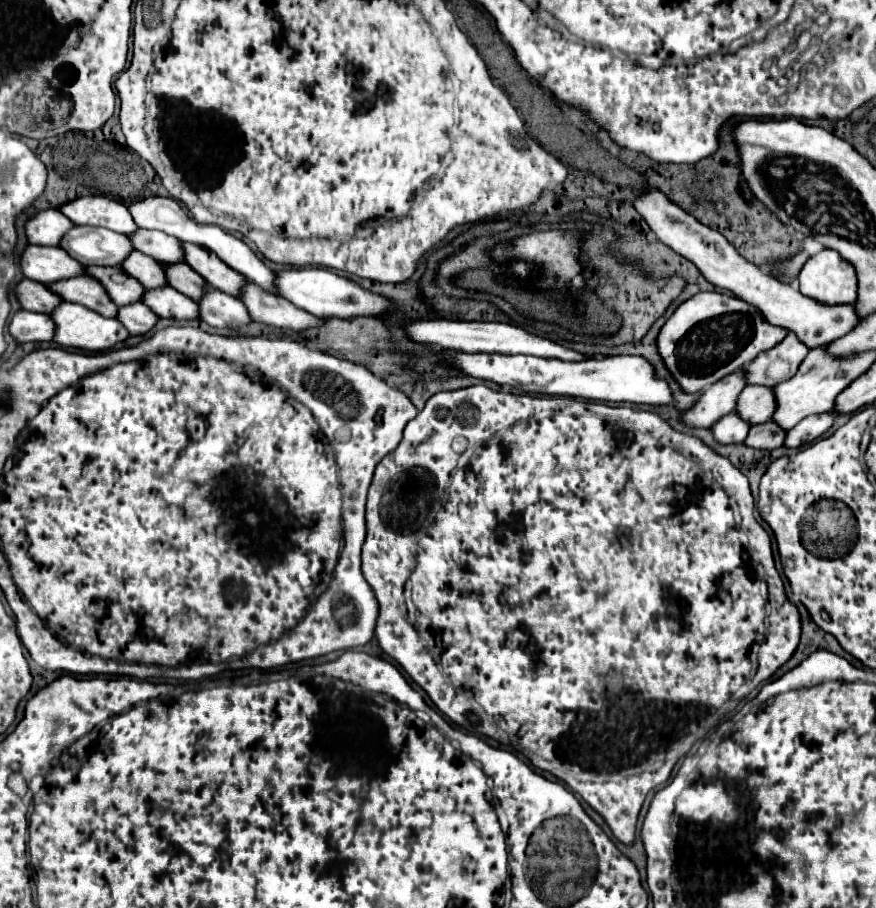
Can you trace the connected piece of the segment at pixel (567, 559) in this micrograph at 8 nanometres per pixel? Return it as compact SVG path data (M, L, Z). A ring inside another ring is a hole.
M484 384L470 386L470 388L460 388L460 390L436 392L434 396L428 398L424 410L406 424L404 438L398 444L398 448L392 450L378 464L378 468L374 472L370 492L368 492L368 504L366 504L368 536L366 536L366 542L364 542L364 548L362 548L362 574L364 574L366 582L372 586L374 594L376 594L376 600L378 600L378 608L380 608L378 610L378 622L376 622L378 644L388 656L392 656L406 670L406 674L430 696L430 700L438 706L438 710L442 714L446 714L454 724L462 726L466 732L484 734L484 736L494 738L496 742L500 742L504 746L510 746L516 752L522 752L538 770L550 772L552 776L556 776L558 780L568 784L576 794L580 794L606 820L606 824L610 826L610 830L614 832L614 836L620 842L632 844L638 812L640 812L640 808L644 804L646 794L652 788L662 786L670 778L674 764L682 756L688 754L692 744L700 736L704 736L710 728L718 726L720 720L730 710L734 710L744 696L748 696L754 688L758 688L758 684L768 680L782 664L786 664L790 660L790 656L798 648L800 626L802 626L800 612L798 612L796 604L786 596L784 582L782 582L782 578L780 578L780 574L778 574L778 570L774 566L770 536L756 522L756 518L752 514L752 508L754 508L754 498L750 494L748 478L728 458L714 452L700 438L674 430L656 412L634 410L629 407L610 407L602 404L602 402L586 402L586 400L576 400L576 398L570 398L570 396L532 396L532 394L526 394L526 392L520 394L520 392L510 392L510 390L492 390L492 388L488 388ZM732 502L738 504L736 512L732 510ZM412 572L416 572L414 580L412 580L412 602L418 608L414 624L410 622L408 610L404 608L404 584L406 584L406 580L410 578ZM758 634L760 634L760 650L752 650L752 662L750 662L750 646L754 646L758 642Z

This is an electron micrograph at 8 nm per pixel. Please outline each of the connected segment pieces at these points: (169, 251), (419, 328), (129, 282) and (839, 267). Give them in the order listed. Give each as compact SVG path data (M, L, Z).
M140 230L130 236L134 248L142 254L152 256L160 264L180 264L184 262L184 248L182 242L174 236L156 230Z
M418 320L406 326L408 338L414 342L424 342L424 344L436 344L440 348L452 348L458 352L484 352L484 354L532 354L540 358L558 358L558 360L590 360L592 356L570 350L558 342L552 342L548 338L536 336L526 332L524 328L516 324L506 324L506 322L458 322L458 320Z
M88 268L88 276L94 276L100 280L100 284L106 288L108 296L116 306L128 306L134 302L142 302L146 288L136 280L130 278L122 268Z
M822 250L808 258L798 276L800 292L826 304L856 302L858 278L840 254L834 250Z

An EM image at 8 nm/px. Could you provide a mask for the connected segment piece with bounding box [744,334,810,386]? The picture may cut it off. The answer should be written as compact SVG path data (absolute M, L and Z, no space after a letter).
M786 336L774 348L762 352L754 362L746 364L746 378L748 384L762 384L762 386L776 386L796 374L796 368L802 364L804 356L808 354L808 346L800 344L796 336Z

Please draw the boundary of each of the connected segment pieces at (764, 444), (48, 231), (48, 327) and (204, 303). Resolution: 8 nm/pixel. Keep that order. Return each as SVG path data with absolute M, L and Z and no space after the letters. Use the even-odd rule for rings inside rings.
M772 420L764 422L764 424L756 424L750 428L748 438L744 440L744 444L752 446L752 448L762 448L762 450L772 450L784 444L786 432Z
M42 210L26 222L26 236L30 244L38 246L58 246L64 232L74 228L74 224L60 210Z
M20 310L14 314L10 322L10 334L22 342L50 342L54 340L56 326L48 314L36 314L28 310Z
M210 288L208 294L198 302L200 320L204 320L212 328L240 328L248 326L252 318L248 318L248 310L244 302L234 296L228 296L216 288Z

